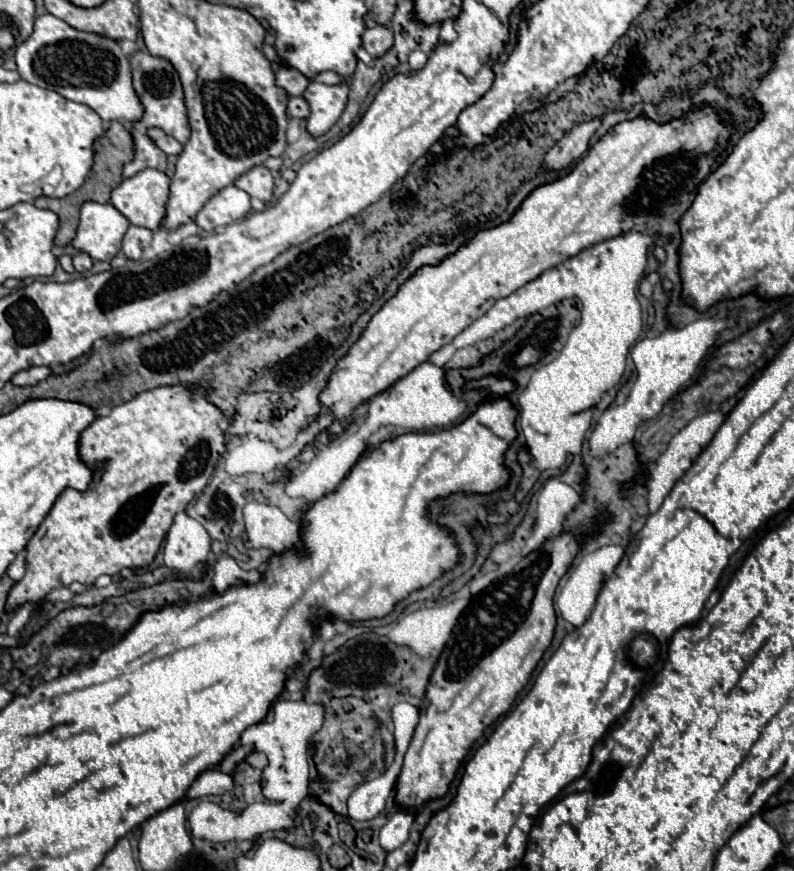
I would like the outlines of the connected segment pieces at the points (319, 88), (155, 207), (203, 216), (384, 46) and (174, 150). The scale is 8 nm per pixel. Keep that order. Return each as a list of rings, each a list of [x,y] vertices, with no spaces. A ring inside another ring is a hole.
[[[311,81],[303,94],[310,115],[306,117],[306,131],[312,137],[320,137],[340,119],[348,103],[348,81],[337,85],[326,85]]]
[[[144,169],[138,175],[124,179],[110,197],[110,203],[134,225],[160,229],[164,217],[164,205],[168,199],[170,179],[156,169]]]
[[[234,185],[220,189],[196,215],[196,225],[212,233],[232,221],[242,219],[250,211],[250,195]]]
[[[376,25],[372,29],[366,29],[362,33],[362,47],[372,55],[372,57],[380,57],[384,55],[394,41],[394,33],[392,29],[384,27],[384,25]]]
[[[152,129],[152,131],[148,131],[148,135],[152,135],[152,139],[158,143],[158,147],[166,155],[180,155],[184,149],[176,139],[172,139],[170,135],[164,135],[164,131],[160,131],[160,129]]]

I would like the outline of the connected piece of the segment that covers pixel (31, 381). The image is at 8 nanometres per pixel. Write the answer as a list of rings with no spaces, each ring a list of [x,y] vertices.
[[[30,367],[12,377],[14,385],[36,385],[50,375],[50,367]]]

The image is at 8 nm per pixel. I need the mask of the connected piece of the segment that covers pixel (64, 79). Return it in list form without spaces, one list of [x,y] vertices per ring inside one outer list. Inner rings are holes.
[[[54,15],[36,17],[34,33],[16,49],[16,65],[24,81],[88,105],[104,123],[122,121],[132,125],[142,115],[140,99],[136,99],[136,93],[132,91],[128,57],[122,53],[120,45],[100,35],[76,31]]]

